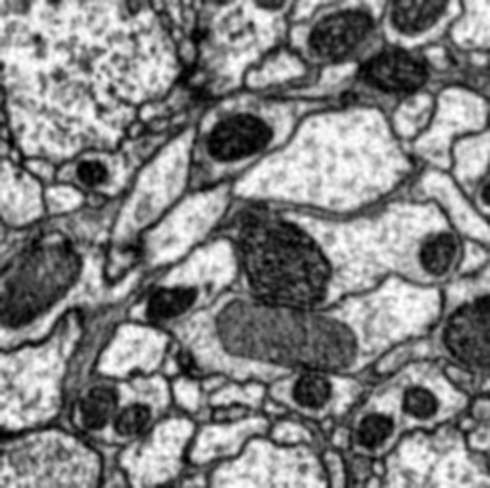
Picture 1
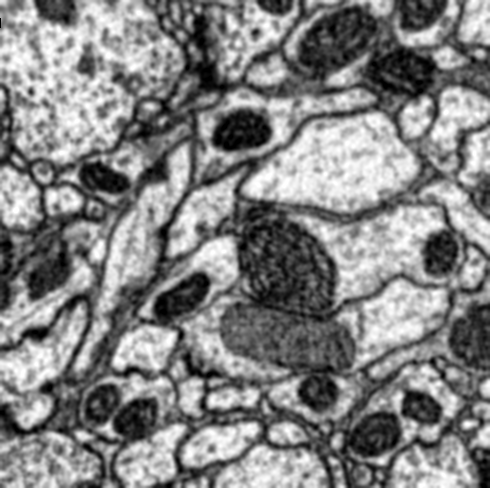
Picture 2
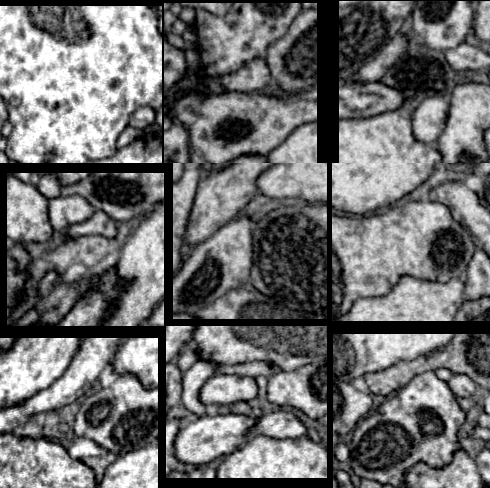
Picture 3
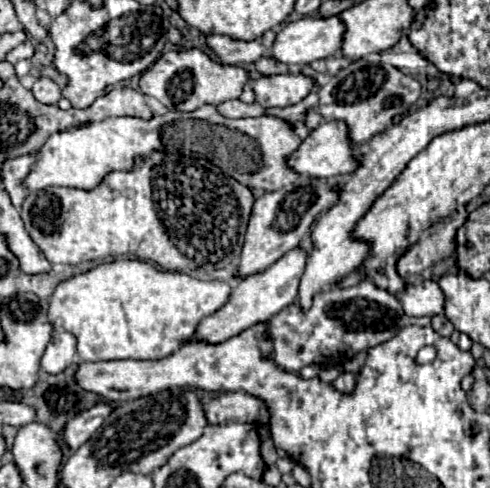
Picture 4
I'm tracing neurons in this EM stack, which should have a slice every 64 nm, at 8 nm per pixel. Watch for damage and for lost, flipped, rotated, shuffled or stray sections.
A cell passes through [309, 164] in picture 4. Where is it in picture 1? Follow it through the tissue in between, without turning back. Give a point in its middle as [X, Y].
[134, 349]

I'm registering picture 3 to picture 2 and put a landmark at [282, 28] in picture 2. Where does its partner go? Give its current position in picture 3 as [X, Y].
[272, 31]

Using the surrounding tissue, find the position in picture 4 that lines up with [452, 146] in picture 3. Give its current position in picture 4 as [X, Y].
[42, 325]

